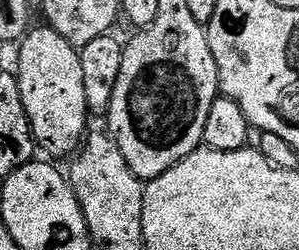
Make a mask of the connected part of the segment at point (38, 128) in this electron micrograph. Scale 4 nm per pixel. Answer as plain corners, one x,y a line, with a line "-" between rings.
49,26
31,27
17,45
20,98
28,110
30,125
39,149
47,148
54,156
70,158
77,153
87,135
86,120
90,116
84,98
84,73
80,67
79,49
73,48
68,38
60,38

